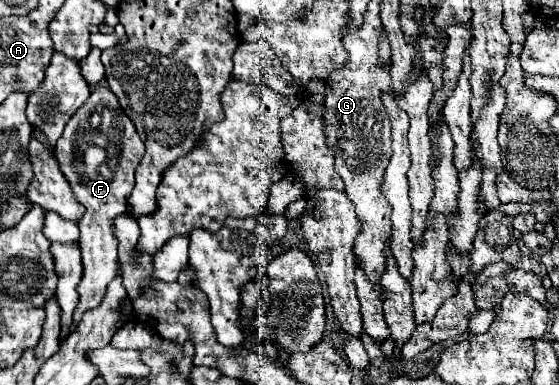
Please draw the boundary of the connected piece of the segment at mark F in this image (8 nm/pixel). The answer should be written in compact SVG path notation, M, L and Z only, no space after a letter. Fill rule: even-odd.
M105 81L91 85L89 99L83 103L83 107L77 109L77 113L65 125L65 131L55 145L55 159L61 167L61 173L73 187L73 197L81 201L81 205L85 207L85 215L81 215L81 219L77 221L77 227L81 231L79 245L85 275L77 287L79 305L73 315L73 327L81 321L81 315L85 311L101 303L107 285L111 283L111 279L117 277L117 239L113 235L111 219L125 213L127 197L135 183L135 169L141 163L143 151L145 147L135 131L135 125L121 109L109 85ZM85 145L101 147L105 149L105 153L95 153L93 157L89 157L89 153L77 153L77 149Z

